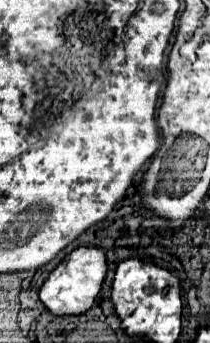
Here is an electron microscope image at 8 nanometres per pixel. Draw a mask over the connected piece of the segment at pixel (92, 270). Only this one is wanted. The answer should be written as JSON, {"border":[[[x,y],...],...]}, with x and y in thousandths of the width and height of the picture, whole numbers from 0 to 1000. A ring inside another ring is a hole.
{"border":[[[367,720],[271,773],[186,843],[186,872],[252,918],[386,918],[452,883],[510,796],[500,738],[462,720]]]}

